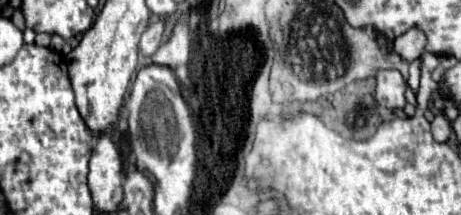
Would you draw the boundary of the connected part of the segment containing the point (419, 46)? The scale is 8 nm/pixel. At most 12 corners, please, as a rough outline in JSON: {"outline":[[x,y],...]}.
{"outline":[[408,29],[394,41],[406,61],[418,59],[426,47],[420,29]]}

